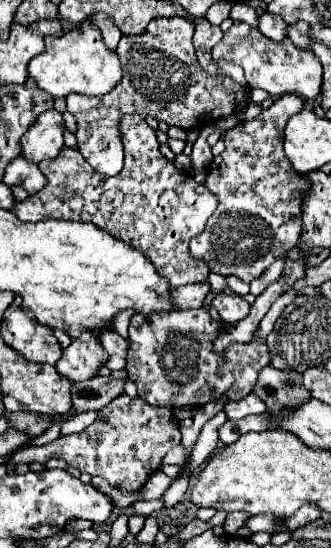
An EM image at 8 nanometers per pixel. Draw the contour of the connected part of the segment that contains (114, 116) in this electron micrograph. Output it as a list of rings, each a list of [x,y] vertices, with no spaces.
[[[170,17],[170,19],[152,19],[150,25],[142,35],[122,35],[116,55],[120,55],[124,77],[122,81],[106,95],[102,97],[88,97],[88,95],[68,95],[68,111],[76,117],[78,129],[78,151],[84,155],[84,159],[104,175],[116,175],[122,169],[120,161],[120,117],[126,115],[150,115],[156,121],[164,121],[168,125],[176,125],[186,131],[200,131],[206,125],[214,125],[216,121],[236,115],[246,109],[250,103],[250,87],[234,83],[230,77],[210,77],[196,61],[196,53],[192,47],[192,29],[194,25],[182,17]]]

